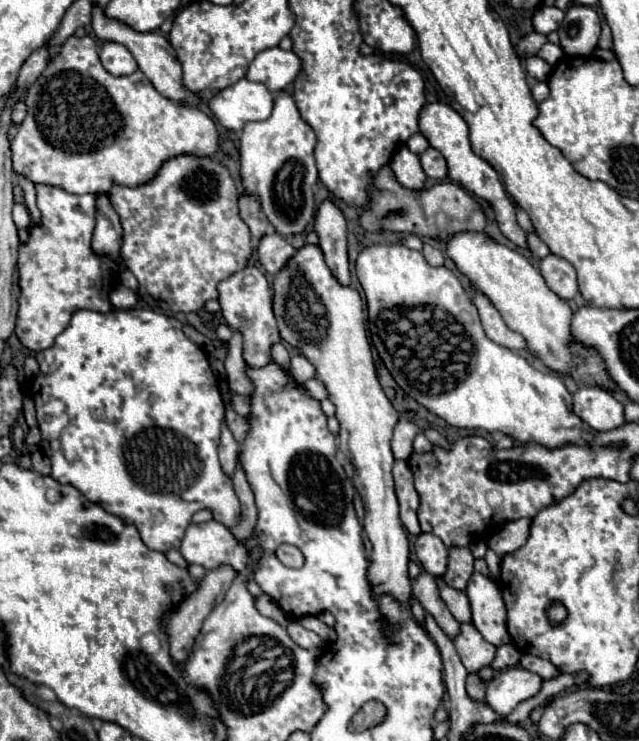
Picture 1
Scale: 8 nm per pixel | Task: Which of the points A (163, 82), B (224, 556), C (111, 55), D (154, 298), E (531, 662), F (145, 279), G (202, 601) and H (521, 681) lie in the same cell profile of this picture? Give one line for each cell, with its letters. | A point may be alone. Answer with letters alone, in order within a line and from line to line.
A
B
C
D F
E
G
H

